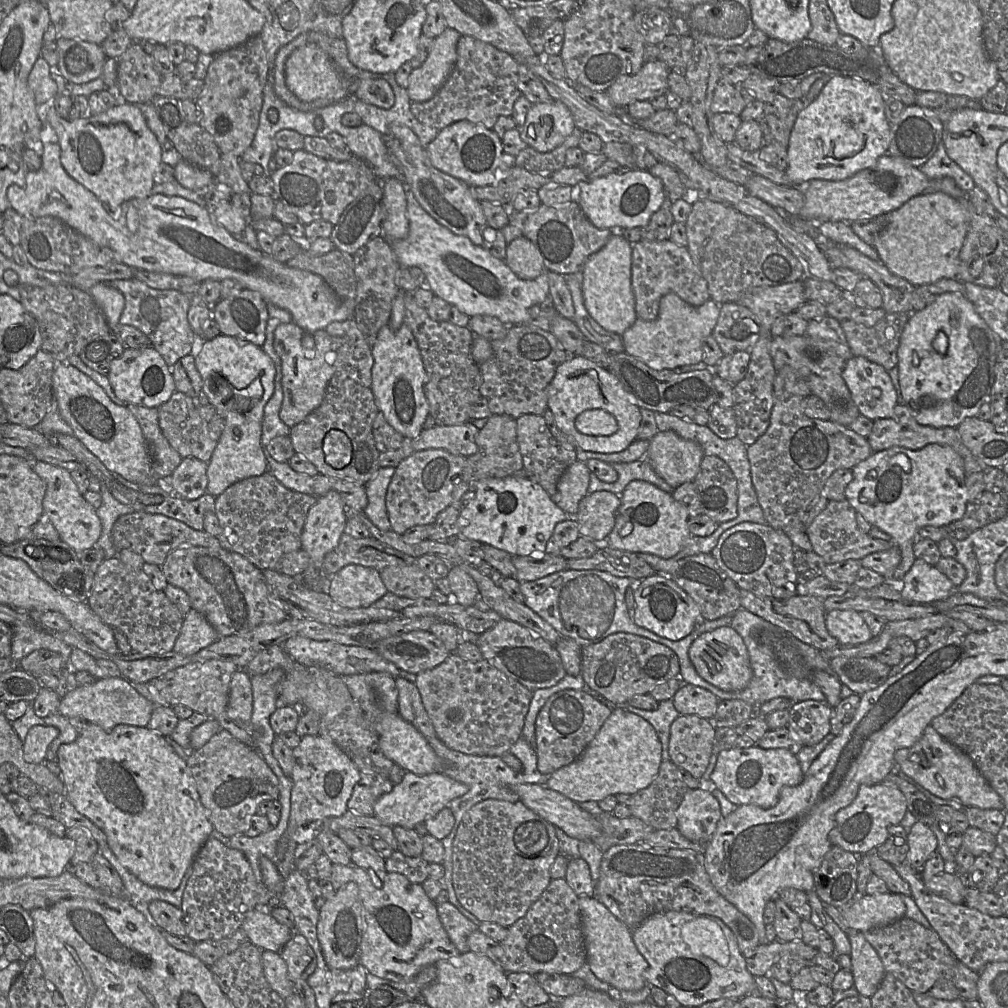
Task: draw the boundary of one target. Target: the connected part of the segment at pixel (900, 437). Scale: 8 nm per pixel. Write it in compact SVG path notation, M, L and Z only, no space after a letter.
M897 404L891 418L877 419L873 423L873 428L867 440L873 452L879 452L891 447L903 447L909 450L919 450L929 444L941 444L951 447L960 456L966 471L966 475L975 472L984 472L988 468L980 459L975 457L971 451L963 444L961 437L955 427L934 428L920 425L910 410L905 405Z

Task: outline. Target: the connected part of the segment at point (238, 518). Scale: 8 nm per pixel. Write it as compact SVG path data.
M270 472L242 479L229 486L216 497L215 513L218 517L222 533L217 537L222 548L244 556L261 570L279 570L279 560L289 552L302 547L302 532L310 508L318 497L294 490L282 485Z

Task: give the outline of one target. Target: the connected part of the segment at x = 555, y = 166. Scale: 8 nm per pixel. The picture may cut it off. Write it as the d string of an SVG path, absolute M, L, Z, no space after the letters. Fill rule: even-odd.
M575 127L572 134L550 152L541 153L530 146L526 147L515 156L515 166L532 173L548 173L565 167L566 152L578 147L582 132Z

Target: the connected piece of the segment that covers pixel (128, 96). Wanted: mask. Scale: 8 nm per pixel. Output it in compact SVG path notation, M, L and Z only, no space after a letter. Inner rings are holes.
M132 43L116 61L118 64L117 87L125 100L131 104L152 103L163 79L154 66L152 56L145 53L138 43Z

